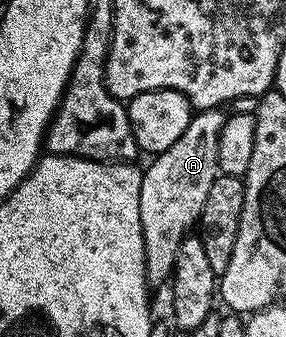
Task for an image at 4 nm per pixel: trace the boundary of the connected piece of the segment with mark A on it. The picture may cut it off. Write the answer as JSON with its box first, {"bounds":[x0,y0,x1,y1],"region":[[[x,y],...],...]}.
{"bounds":[140,110,223,285],"region":[[[198,110],[188,122],[188,130],[168,146],[168,150],[157,153],[154,160],[142,172],[140,186],[140,226],[144,238],[146,259],[146,283],[165,285],[173,277],[176,252],[180,242],[191,235],[204,210],[204,201],[212,182],[218,177],[218,147],[223,113],[218,110]]]}

